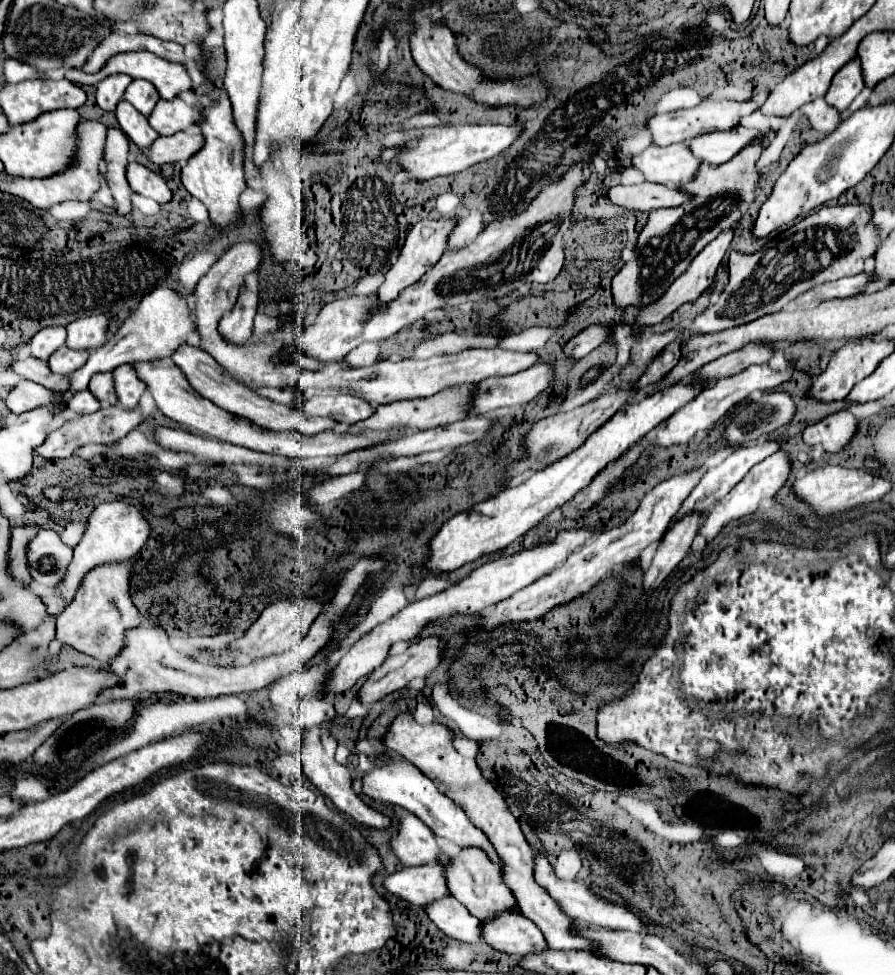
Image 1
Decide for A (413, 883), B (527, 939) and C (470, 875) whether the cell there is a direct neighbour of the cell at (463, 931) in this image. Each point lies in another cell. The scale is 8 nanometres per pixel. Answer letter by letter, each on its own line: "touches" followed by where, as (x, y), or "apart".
A: touches (435, 899)
B: touches (480, 930)
C: touches (465, 907)

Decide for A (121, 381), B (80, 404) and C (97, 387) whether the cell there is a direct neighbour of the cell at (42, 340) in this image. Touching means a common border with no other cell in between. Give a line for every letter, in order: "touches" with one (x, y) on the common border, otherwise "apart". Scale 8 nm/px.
A: apart
B: apart
C: apart

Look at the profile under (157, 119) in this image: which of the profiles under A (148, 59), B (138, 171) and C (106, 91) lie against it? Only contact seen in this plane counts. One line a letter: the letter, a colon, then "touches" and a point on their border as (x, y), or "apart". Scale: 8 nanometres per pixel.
A: touches (168, 99)
B: apart
C: apart

